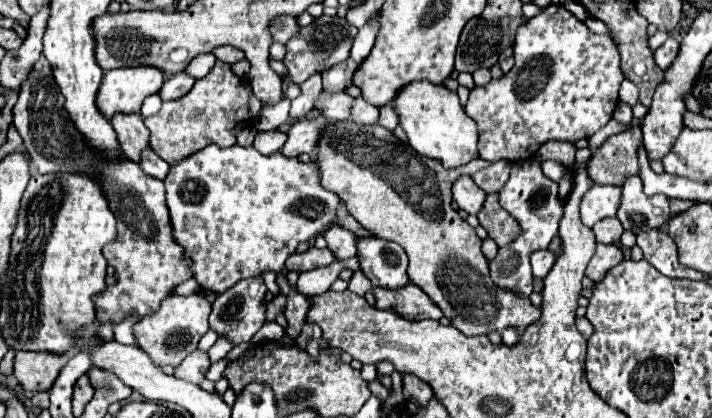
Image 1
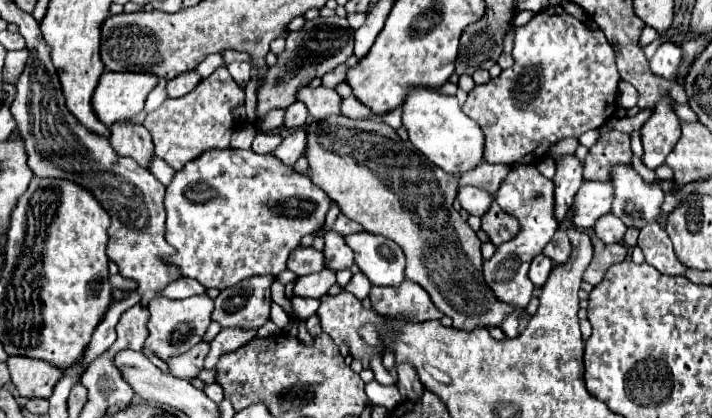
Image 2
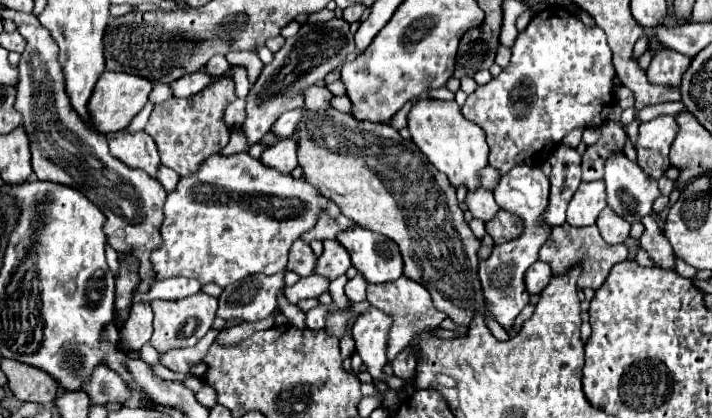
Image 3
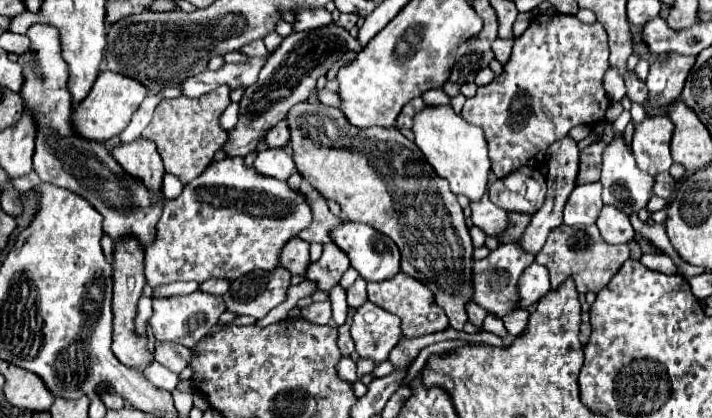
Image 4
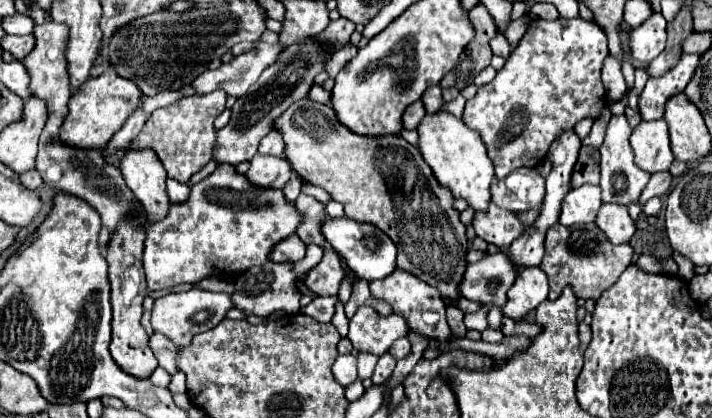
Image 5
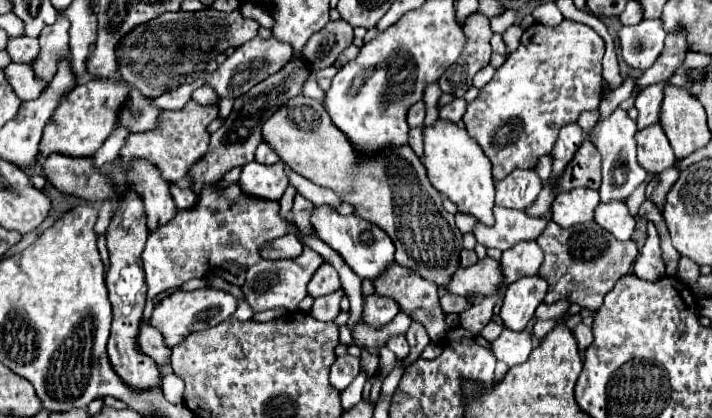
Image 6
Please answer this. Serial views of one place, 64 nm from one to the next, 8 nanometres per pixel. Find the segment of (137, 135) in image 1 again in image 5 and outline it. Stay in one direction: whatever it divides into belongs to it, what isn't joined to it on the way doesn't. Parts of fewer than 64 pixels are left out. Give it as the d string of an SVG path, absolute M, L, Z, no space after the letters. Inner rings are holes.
M126 148L120 160L120 170L130 190L142 198L142 204L150 214L150 222L164 218L166 206L170 206L170 200L166 198L166 170L154 150Z

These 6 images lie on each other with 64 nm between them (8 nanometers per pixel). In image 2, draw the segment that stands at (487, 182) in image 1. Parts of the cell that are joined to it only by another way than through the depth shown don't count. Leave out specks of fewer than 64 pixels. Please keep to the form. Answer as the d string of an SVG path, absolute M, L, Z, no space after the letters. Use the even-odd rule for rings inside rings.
M482 162L482 166L466 172L460 178L459 187L464 185L478 186L484 188L490 194L496 194L500 188L500 182L506 180L506 174L510 172L510 166L506 164L488 164Z

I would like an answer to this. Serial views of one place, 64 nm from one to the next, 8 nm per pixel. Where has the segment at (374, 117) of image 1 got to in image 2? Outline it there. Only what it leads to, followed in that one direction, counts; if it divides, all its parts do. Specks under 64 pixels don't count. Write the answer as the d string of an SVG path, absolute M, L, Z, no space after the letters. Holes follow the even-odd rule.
M354 96L342 100L342 114L348 118L354 118L354 120L370 120L372 118L370 108L364 106L362 102L356 102Z

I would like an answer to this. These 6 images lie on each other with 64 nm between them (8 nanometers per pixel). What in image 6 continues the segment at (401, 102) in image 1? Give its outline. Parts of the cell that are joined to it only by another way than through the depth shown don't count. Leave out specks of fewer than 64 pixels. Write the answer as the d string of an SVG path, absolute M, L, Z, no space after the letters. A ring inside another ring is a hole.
M438 118L432 126L424 126L424 156L422 162L430 174L430 182L446 198L458 204L460 212L476 216L484 224L492 224L492 206L494 206L494 178L492 164L486 158L478 142L464 130L464 126Z

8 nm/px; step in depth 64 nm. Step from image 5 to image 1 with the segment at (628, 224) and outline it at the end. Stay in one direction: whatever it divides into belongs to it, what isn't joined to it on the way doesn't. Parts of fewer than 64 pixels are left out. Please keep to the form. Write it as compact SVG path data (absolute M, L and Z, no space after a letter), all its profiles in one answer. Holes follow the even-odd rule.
M606 218L602 222L596 222L592 230L596 234L596 240L602 244L620 244L620 236L624 232L618 218Z

